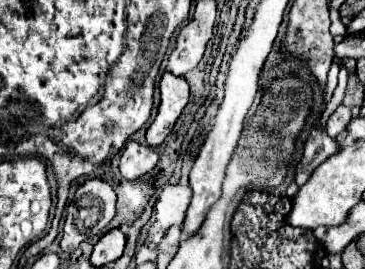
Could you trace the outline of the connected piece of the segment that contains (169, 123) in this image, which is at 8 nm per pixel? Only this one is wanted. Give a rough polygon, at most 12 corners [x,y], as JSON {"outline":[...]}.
{"outline":[[164,72],[156,120],[146,142],[160,146],[172,132],[190,88],[184,76]]}

